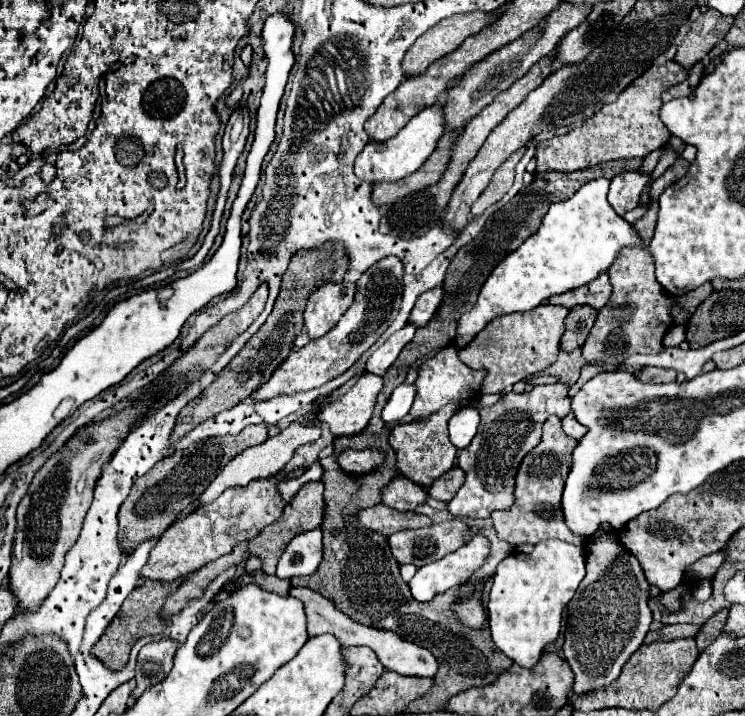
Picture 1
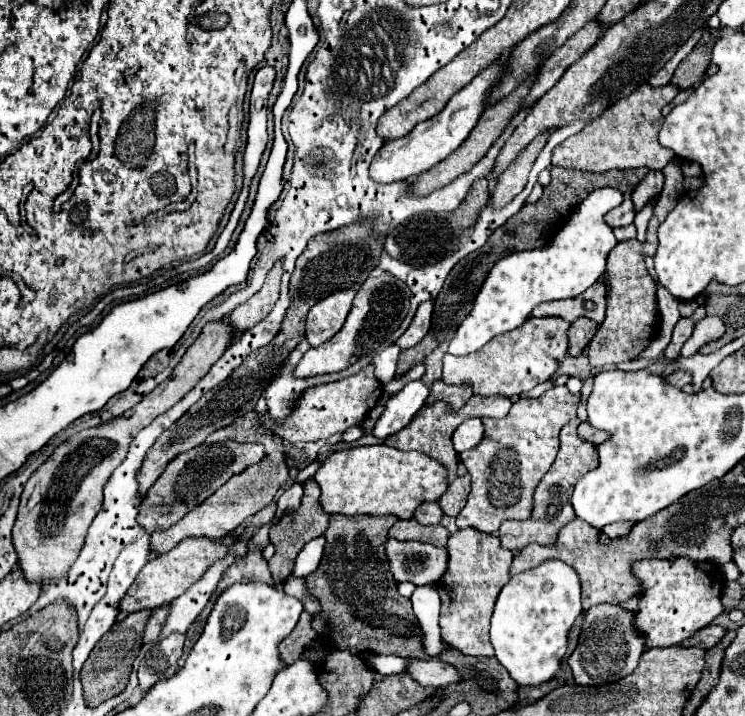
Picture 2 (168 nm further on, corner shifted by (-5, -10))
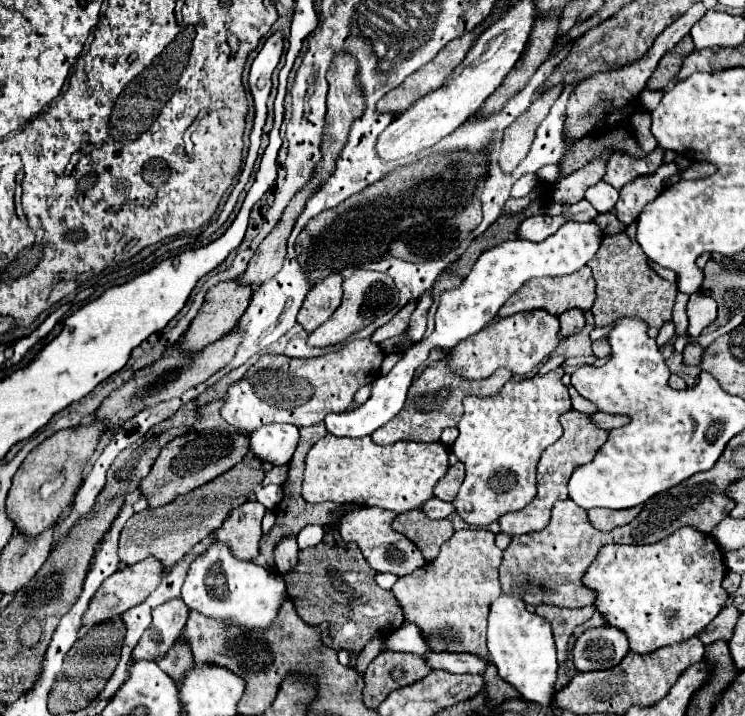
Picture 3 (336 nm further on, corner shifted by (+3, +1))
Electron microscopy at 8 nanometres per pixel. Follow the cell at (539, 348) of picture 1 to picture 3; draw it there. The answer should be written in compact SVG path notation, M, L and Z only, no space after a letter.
M531 310L513 314L509 318L499 318L493 324L487 324L479 334L473 334L469 340L457 344L449 350L449 366L459 370L467 380L481 380L491 376L497 368L505 366L513 374L521 376L533 370L545 356L549 356L559 344L559 320L545 310Z

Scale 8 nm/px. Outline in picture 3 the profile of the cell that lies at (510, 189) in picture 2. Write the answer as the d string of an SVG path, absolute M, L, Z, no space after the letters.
M557 84L557 86L541 92L531 102L531 106L511 126L505 128L501 152L499 152L499 164L505 172L511 172L527 156L527 152L535 140L535 130L539 128L543 118L549 114L551 104L559 98L561 90L563 90L563 84Z

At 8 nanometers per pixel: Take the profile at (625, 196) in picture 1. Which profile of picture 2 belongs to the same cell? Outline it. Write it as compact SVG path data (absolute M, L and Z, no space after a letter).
M627 197L623 199L623 203L619 207L615 207L613 211L609 211L605 215L605 221L611 225L611 227L623 227L623 225L631 225L635 219L635 205L633 201Z

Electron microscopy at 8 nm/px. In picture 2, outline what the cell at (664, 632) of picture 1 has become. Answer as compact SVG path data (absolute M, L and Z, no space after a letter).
M709 625L703 631L697 631L697 635L685 639L685 643L681 643L683 647L691 647L697 645L701 649L711 649L721 637L725 635L725 627L717 627L717 625Z

